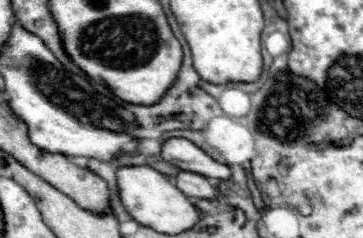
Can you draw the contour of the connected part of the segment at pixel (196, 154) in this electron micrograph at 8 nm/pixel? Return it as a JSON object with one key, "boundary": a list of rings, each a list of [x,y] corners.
{"boundary":[[[170,138],[162,146],[162,158],[170,164],[176,164],[180,170],[196,172],[206,178],[216,178],[216,180],[230,180],[232,170],[226,164],[216,162],[210,158],[204,150],[194,146],[186,138]]]}

